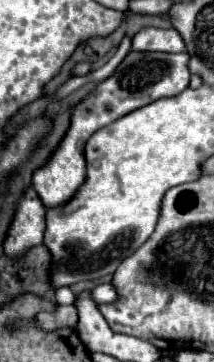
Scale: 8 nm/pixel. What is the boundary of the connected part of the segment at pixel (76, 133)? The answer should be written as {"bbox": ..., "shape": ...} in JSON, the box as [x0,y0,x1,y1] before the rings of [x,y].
{"bbox":[32,52,189,208],"shape":[[[129,52],[127,58],[119,64],[115,74],[103,80],[89,96],[83,100],[71,118],[71,128],[57,152],[51,156],[43,168],[36,170],[32,180],[35,192],[39,194],[45,208],[57,208],[67,204],[75,190],[85,182],[85,144],[87,140],[101,130],[103,126],[119,120],[121,116],[143,108],[159,98],[177,96],[189,86],[189,54],[163,54],[163,52]]]}

